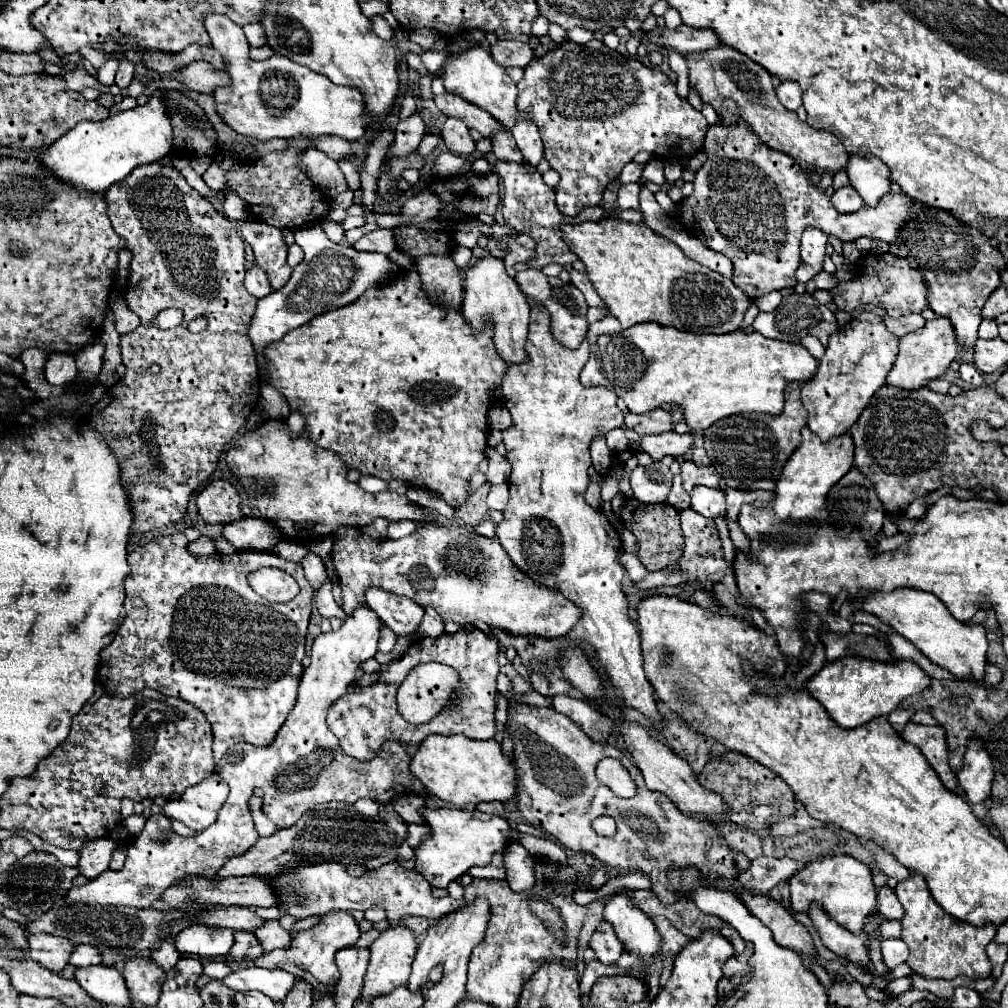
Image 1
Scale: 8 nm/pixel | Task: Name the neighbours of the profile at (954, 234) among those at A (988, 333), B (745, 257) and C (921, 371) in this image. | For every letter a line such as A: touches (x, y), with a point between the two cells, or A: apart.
A: touches (978, 329)
B: touches (898, 231)
C: touches (953, 327)

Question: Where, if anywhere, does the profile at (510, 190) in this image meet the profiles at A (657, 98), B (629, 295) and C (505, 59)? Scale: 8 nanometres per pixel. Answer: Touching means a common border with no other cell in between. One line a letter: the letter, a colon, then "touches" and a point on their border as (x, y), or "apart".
A: touches (561, 210)
B: touches (574, 223)
C: apart

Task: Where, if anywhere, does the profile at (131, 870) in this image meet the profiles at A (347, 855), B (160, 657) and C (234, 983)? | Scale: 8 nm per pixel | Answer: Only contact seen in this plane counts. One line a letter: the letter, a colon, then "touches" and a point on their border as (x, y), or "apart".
A: touches (313, 806)
B: touches (251, 745)
C: apart

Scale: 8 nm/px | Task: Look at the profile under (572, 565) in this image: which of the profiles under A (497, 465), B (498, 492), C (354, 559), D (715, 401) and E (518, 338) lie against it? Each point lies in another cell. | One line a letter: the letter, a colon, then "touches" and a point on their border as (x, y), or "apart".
A: touches (509, 467)
B: touches (508, 497)
C: touches (541, 582)
D: touches (592, 386)
E: touches (525, 340)

